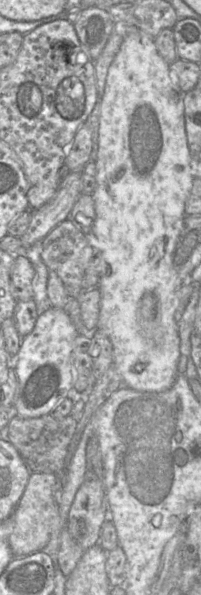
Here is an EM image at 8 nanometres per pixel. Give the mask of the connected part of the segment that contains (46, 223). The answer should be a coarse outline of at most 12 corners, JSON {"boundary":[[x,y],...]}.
{"boundary":[[71,172],[47,203],[31,210],[24,249],[68,220],[81,195]]}

